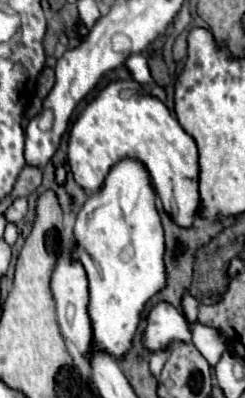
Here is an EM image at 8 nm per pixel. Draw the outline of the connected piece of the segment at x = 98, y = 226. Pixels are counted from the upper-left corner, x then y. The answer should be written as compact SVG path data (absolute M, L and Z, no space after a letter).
M124 158L110 168L100 190L94 192L84 202L80 212L76 214L74 238L78 244L74 250L74 258L78 258L84 264L88 282L90 282L88 312L94 322L94 348L106 350L108 354L122 358L132 344L136 326L140 322L140 312L142 312L146 300L166 286L164 232L162 232L160 214L156 208L156 190L152 186L150 172L146 170L146 166L140 160Z

